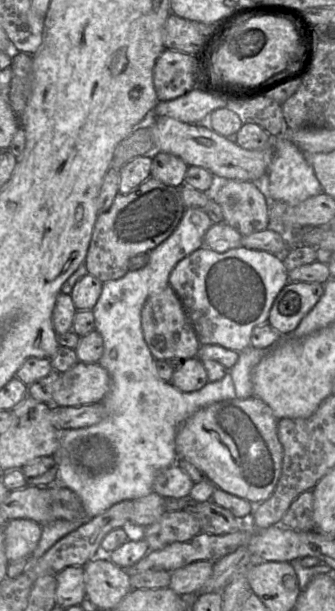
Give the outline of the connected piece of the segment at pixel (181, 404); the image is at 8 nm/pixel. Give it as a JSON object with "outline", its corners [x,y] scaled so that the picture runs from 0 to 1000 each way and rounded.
{"outline":[[[552,342],[516,381],[442,414],[442,429],[427,439],[406,444],[382,442],[367,453],[304,465],[301,481],[272,509],[281,516],[284,540],[301,548],[310,563],[307,579],[290,594],[322,609],[331,622],[328,638],[301,656],[319,681],[301,691],[266,699],[179,704],[176,732],[158,745],[173,759],[170,792],[218,804],[242,817],[248,848],[221,853],[170,849],[125,861],[119,885],[93,908],[90,921],[122,913],[182,881],[263,851],[316,838],[337,827],[373,818],[400,820],[448,809],[457,804],[466,776],[528,756],[522,718],[537,697],[591,671],[654,656],[755,650],[752,609],[809,570],[746,568],[713,578],[710,591],[660,622],[621,624],[591,640],[543,642],[510,625],[490,625],[475,619],[466,589],[451,581],[424,545],[421,509],[436,491],[504,466],[504,450],[534,427],[606,404],[609,386],[633,368],[636,363],[606,342]]]}

